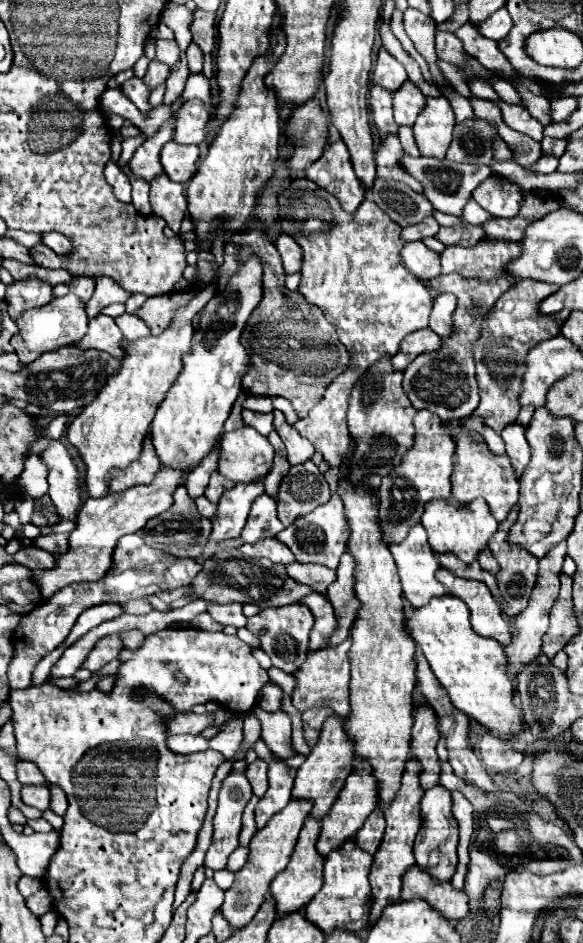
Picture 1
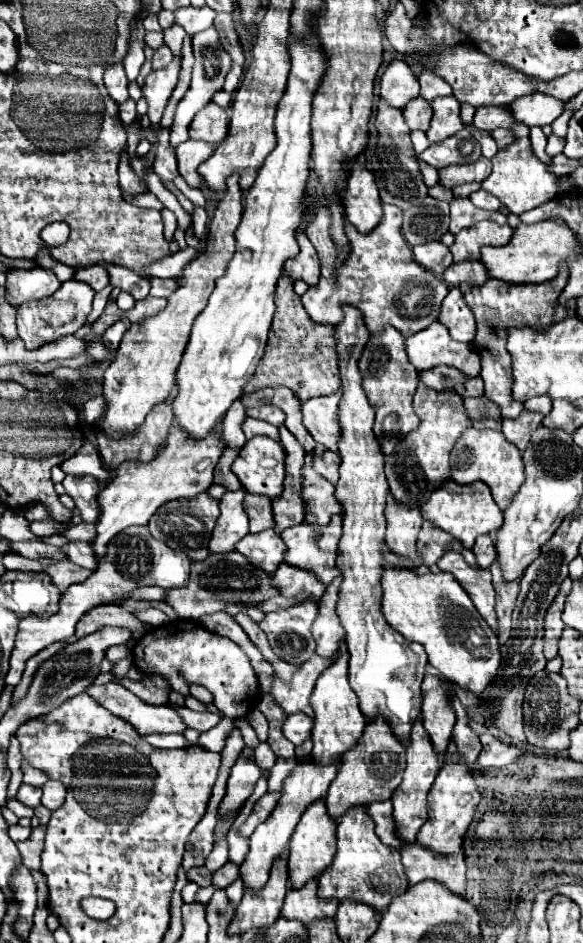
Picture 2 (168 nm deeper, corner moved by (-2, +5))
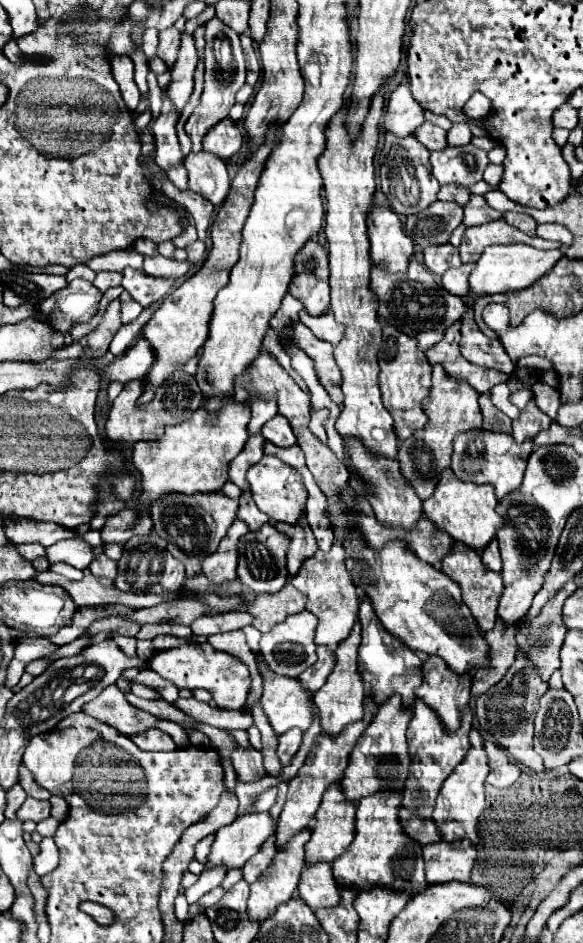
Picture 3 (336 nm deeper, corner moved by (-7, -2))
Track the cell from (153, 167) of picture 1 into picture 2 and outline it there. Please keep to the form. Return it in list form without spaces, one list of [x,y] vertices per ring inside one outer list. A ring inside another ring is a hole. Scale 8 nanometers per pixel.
[[[214,27],[198,33],[192,37],[192,49],[194,49],[194,57],[196,57],[196,63],[194,63],[194,71],[192,71],[192,83],[190,83],[190,89],[186,91],[186,95],[180,99],[178,107],[176,107],[176,113],[174,113],[174,123],[170,127],[170,147],[176,147],[180,145],[182,141],[188,139],[188,125],[192,121],[192,117],[212,99],[212,95],[222,89],[222,83],[224,83],[224,77],[230,69],[230,55],[220,47],[220,41],[218,41],[218,31]]]

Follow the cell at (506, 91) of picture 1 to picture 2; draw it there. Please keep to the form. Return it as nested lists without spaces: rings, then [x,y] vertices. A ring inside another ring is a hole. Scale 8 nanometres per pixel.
[[[534,93],[534,95],[524,95],[518,97],[510,103],[510,111],[516,121],[524,125],[550,125],[556,117],[562,115],[562,101],[556,97],[544,95],[544,93]]]

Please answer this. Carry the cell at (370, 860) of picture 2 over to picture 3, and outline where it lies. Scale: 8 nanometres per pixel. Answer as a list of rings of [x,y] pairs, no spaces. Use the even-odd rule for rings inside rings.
[[[379,790],[357,802],[357,832],[345,854],[333,862],[333,874],[341,888],[369,890],[373,886],[387,886],[393,890],[421,892],[427,886],[423,872],[423,856],[419,842],[403,834],[399,822],[401,790]]]

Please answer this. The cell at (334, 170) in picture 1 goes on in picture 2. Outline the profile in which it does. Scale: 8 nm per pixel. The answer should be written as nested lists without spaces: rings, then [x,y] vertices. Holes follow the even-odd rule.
[[[358,161],[350,163],[350,179],[346,179],[346,191],[342,191],[342,203],[346,203],[348,221],[360,233],[370,233],[382,217],[374,175]]]

